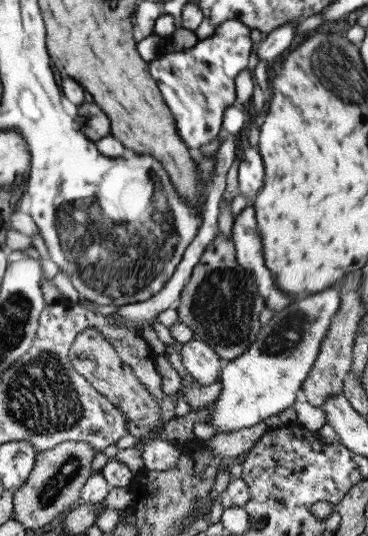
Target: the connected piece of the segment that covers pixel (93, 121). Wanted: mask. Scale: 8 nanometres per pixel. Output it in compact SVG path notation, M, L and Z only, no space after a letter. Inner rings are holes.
M93 102L78 105L74 123L76 129L86 135L86 139L96 142L110 133L108 117Z

